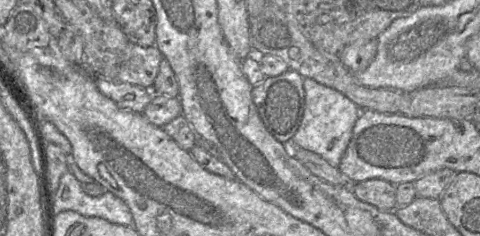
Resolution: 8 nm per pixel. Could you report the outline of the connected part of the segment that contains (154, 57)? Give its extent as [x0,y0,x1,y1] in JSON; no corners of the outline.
[117,42,163,89]

